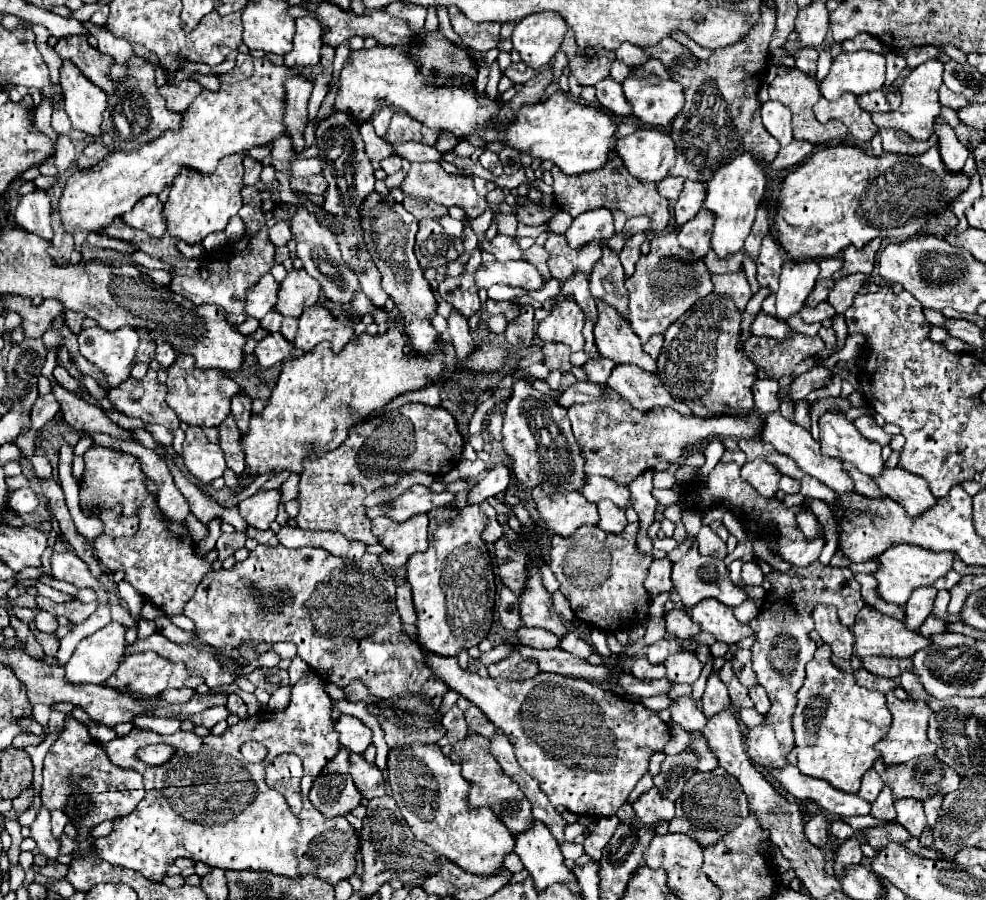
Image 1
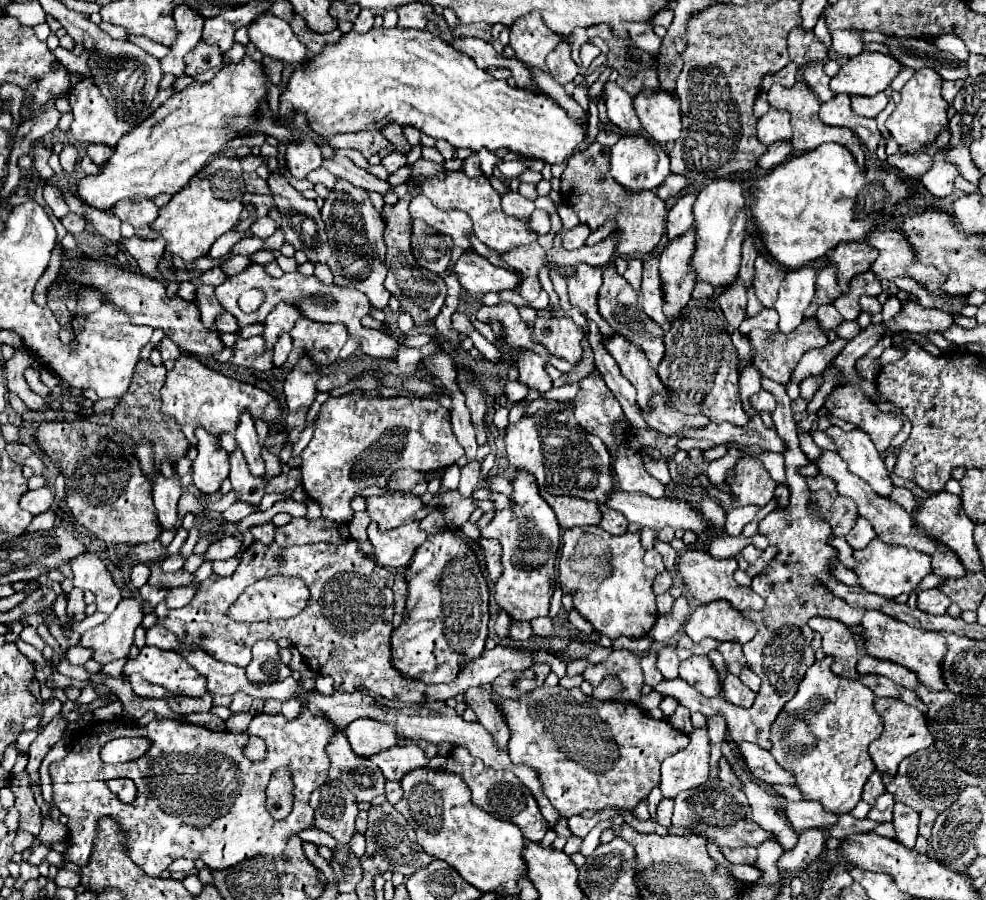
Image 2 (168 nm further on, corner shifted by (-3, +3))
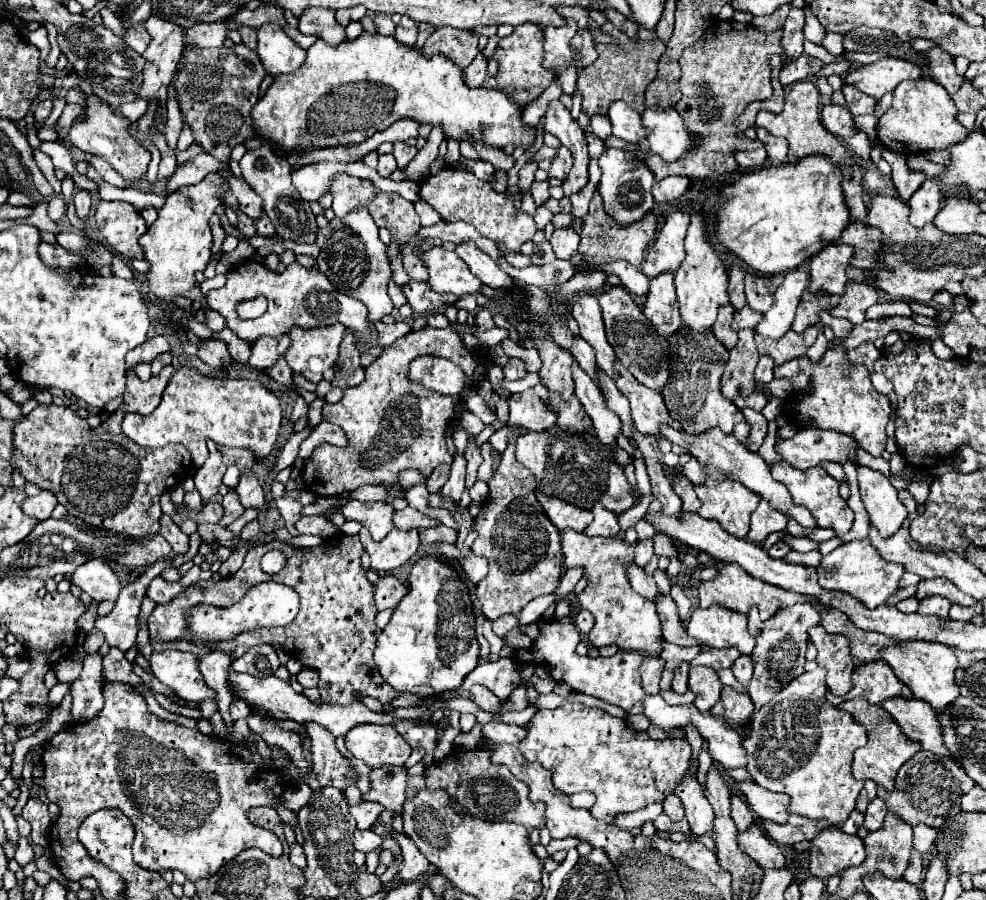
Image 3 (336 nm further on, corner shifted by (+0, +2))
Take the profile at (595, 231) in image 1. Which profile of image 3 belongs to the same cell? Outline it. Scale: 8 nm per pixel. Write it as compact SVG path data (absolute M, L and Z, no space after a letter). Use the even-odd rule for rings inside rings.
M572 227L556 229L550 237L550 245L558 259L570 259L572 253L578 249L578 243L580 243L580 237Z

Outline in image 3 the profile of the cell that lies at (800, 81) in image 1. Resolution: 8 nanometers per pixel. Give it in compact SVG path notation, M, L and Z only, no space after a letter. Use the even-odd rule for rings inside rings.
M810 81L794 83L792 89L790 89L790 93L786 95L782 113L760 111L760 113L756 115L756 125L768 129L770 133L776 133L776 135L788 139L788 143L790 143L788 161L790 161L790 163L798 161L800 157L814 155L814 153L826 155L826 157L830 157L834 163L838 163L840 169L842 169L842 173L844 173L844 177L850 177L850 179L844 179L844 181L842 181L842 189L844 189L846 201L848 201L848 205L850 205L852 219L858 219L858 221L866 223L868 213L866 213L866 207L864 207L864 201L862 201L862 169L856 165L854 157L852 157L852 155L848 153L848 149L840 143L840 139L822 127L822 123L820 123L820 113L818 113L818 99L820 99L820 93L818 93L818 89L816 89L814 83L810 83Z

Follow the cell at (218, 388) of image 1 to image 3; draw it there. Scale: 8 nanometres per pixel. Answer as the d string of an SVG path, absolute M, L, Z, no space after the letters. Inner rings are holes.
M184 365L174 371L156 411L150 415L128 413L122 421L122 433L142 447L180 443L190 451L194 465L200 467L208 457L206 439L218 445L252 449L258 459L266 457L276 443L280 421L280 399L260 381L206 377L194 367Z

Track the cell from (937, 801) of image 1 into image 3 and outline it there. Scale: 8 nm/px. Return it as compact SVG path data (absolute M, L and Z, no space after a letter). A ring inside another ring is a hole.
M924 823L914 827L914 849L918 849L920 853L926 853L930 849L930 845L934 843L936 831Z

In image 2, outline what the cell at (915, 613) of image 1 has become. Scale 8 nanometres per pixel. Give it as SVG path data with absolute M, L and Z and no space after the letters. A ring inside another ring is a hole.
M937 588L923 590L923 592L919 592L919 598L917 598L917 608L927 614L945 614L949 604L951 604L951 600Z

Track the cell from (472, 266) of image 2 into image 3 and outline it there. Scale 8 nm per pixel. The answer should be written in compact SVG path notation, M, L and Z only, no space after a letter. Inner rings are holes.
M434 247L422 255L428 267L428 285L438 293L452 293L458 299L464 295L476 295L482 291L482 281L470 273L468 265L454 253L442 247Z

